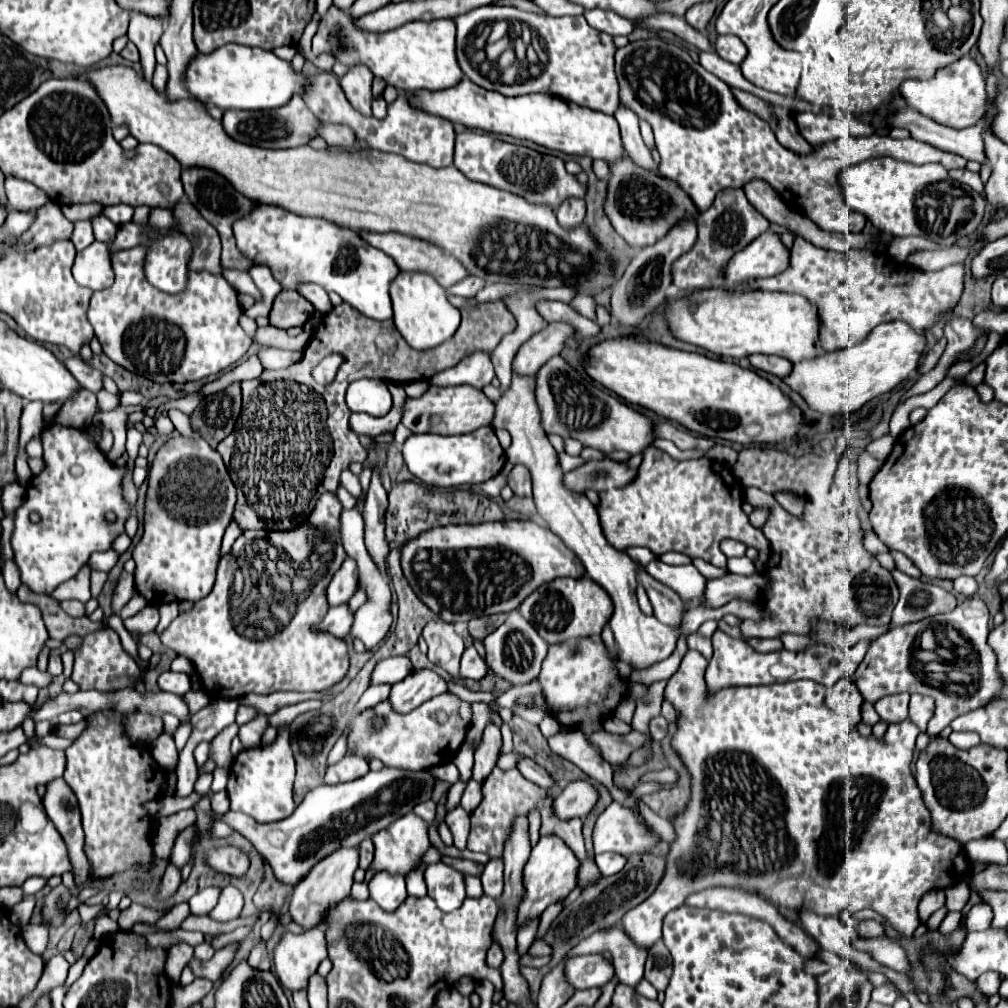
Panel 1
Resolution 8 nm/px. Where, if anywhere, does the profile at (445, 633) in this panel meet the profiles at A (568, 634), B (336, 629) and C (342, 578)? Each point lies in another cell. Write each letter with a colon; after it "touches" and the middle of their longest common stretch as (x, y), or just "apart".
A: apart
B: apart
C: apart

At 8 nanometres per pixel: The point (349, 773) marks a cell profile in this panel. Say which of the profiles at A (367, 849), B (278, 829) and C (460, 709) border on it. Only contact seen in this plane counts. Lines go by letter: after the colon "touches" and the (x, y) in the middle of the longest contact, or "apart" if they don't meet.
A: apart
B: touches (346, 781)
C: touches (357, 753)

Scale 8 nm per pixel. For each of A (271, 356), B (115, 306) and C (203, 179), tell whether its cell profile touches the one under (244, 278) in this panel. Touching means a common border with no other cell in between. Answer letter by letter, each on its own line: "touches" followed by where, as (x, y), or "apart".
A: apart
B: touches (230, 284)
C: touches (235, 269)

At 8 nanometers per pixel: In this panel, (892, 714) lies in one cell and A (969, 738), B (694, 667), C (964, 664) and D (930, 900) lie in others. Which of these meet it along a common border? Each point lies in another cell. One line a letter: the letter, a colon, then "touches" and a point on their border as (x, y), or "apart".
A: apart
B: touches (898, 721)
C: touches (892, 694)
D: apart

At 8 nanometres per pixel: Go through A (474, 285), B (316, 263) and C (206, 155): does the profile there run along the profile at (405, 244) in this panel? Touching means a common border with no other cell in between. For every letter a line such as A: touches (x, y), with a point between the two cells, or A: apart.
A: touches (456, 281)
B: touches (379, 249)
C: touches (419, 239)

